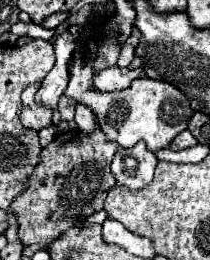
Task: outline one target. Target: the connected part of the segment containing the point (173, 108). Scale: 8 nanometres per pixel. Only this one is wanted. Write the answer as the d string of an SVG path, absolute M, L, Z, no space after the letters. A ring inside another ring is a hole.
M72 25L70 33L76 37L78 47L74 53L74 67L72 67L72 79L68 83L68 89L64 91L68 97L76 99L78 103L88 105L98 121L102 123L102 131L106 131L110 141L116 141L120 147L134 147L138 141L146 141L150 151L158 151L170 145L170 141L182 133L188 127L190 117L194 115L190 101L184 93L180 93L174 85L166 81L152 81L148 77L134 79L128 89L114 91L114 93L98 93L90 91L90 79L94 76L92 61L97 51L97 44L90 37L90 33L84 33L84 27Z

